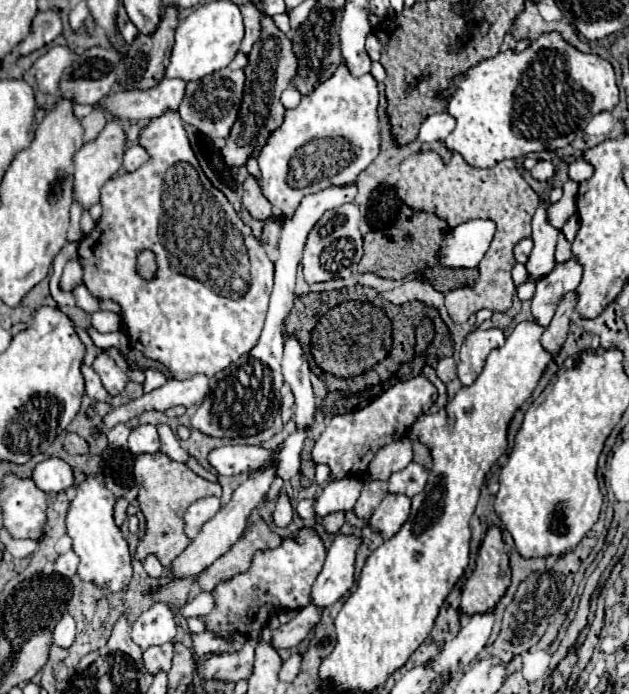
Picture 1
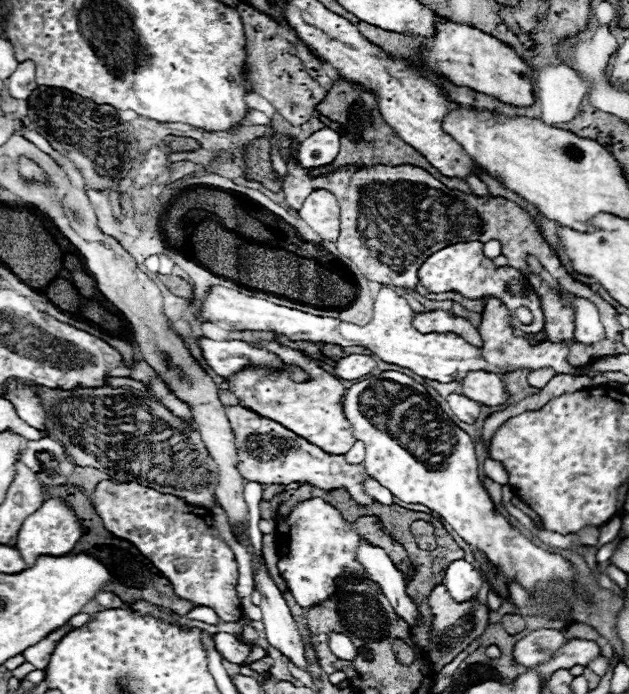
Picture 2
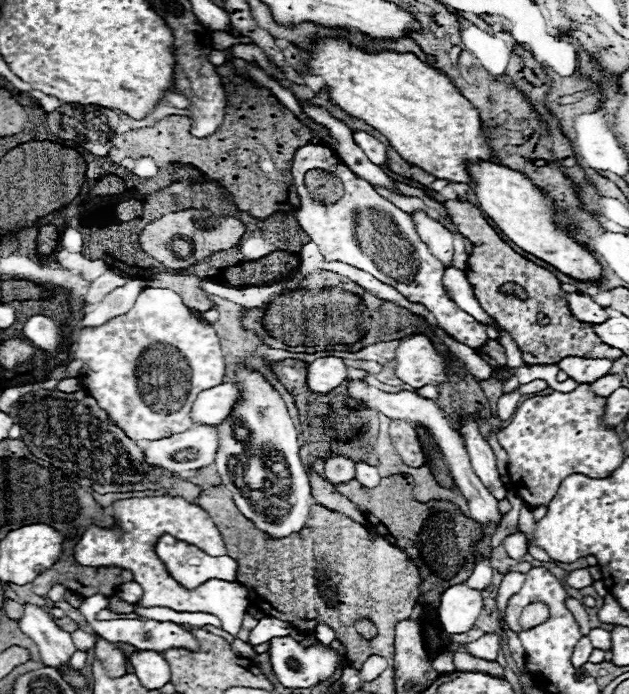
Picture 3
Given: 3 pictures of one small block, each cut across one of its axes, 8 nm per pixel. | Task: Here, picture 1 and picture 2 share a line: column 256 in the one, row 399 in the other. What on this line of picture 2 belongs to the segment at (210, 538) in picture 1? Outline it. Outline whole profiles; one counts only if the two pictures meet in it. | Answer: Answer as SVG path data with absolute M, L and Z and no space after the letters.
M474 370L464 376L462 394L482 406L498 406L508 398L504 382L498 378L498 374L484 370Z

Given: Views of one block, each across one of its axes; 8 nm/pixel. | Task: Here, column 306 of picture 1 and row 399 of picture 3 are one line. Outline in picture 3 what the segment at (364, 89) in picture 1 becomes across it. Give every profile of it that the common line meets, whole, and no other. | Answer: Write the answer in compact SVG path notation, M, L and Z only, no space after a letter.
M144 288L126 314L120 314L102 326L80 328L72 336L72 342L78 344L74 358L82 360L78 376L82 388L132 440L160 440L188 430L192 426L190 410L196 396L204 388L214 388L224 382L224 358L216 330L206 320L194 318L182 298L166 288Z

